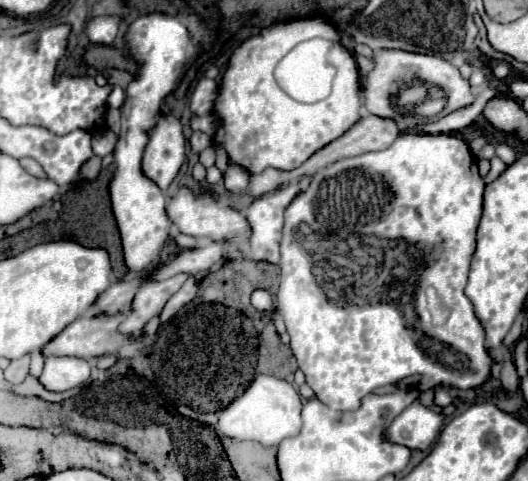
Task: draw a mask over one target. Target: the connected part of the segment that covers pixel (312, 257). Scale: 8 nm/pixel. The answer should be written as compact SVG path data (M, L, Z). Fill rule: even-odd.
M403 133L385 151L363 153L319 169L311 185L291 201L285 211L281 239L281 283L277 309L285 319L293 357L319 401L337 411L351 411L357 409L359 399L373 389L397 383L409 375L421 375L421 391L437 385L475 389L491 377L493 357L485 347L485 327L463 293L467 285L469 261L475 251L475 231L483 211L483 191L485 181L481 179L477 161L465 141L453 135ZM343 185L347 187L345 191L367 191L367 203L361 203L357 197L351 199L351 203L347 203L347 199L339 199L335 191L343 191L339 189ZM359 235L375 235L375 239L407 239L407 243L423 247L419 295L415 295L415 319L411 319L411 323L403 319L403 311L399 311L395 303L343 303L343 299L331 299L331 295L327 295L327 287L335 287L335 283L327 283L327 279L331 279L331 267L323 267L323 263L335 263L331 255L339 255L339 243L359 239ZM429 287L437 291L441 303L447 307L447 321L443 325L433 323L425 295L425 289Z

